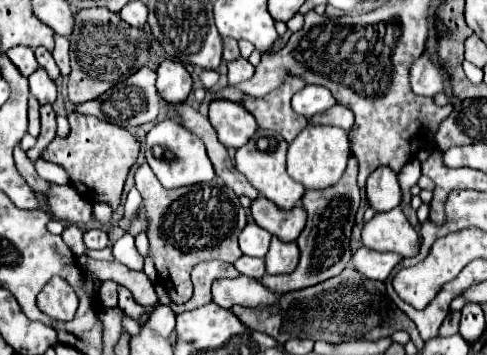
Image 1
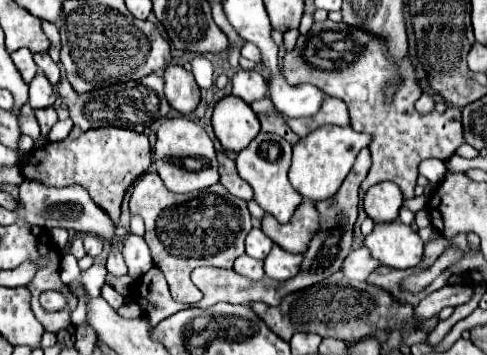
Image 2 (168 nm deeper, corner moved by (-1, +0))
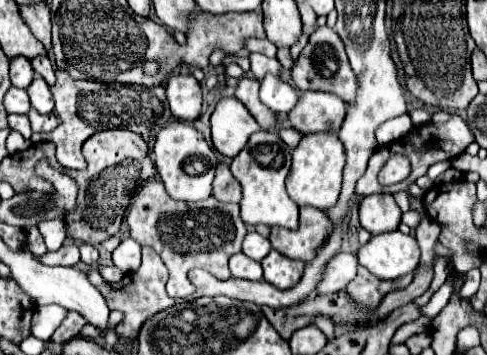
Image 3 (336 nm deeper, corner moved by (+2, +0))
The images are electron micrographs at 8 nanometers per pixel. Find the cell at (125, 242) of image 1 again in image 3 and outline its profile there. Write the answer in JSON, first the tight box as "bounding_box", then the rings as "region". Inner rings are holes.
{"bounding_box":[112,239,140,273],"region":[[[124,239],[112,253],[112,261],[114,265],[122,271],[122,273],[132,273],[140,267],[140,245],[134,239]]]}

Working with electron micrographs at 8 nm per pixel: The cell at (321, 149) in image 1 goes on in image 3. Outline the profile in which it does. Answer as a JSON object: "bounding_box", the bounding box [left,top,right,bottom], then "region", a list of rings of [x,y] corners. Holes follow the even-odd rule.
{"bounding_box":[286,133,344,211],"region":[[[312,133],[304,135],[300,145],[292,153],[292,167],[286,177],[286,191],[296,205],[312,205],[316,209],[328,211],[336,205],[340,195],[344,169],[344,147],[334,133]]]}

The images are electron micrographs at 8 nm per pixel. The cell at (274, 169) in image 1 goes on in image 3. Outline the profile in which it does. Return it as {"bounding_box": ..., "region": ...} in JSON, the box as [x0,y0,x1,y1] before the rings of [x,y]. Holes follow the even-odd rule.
{"bounding_box":[232,131,298,229],"region":[[[258,131],[250,137],[246,147],[232,159],[232,175],[242,185],[242,203],[240,203],[240,217],[246,225],[268,225],[268,227],[284,227],[284,229],[298,229],[298,205],[290,201],[284,179],[290,169],[290,149],[280,141],[276,133]]]}

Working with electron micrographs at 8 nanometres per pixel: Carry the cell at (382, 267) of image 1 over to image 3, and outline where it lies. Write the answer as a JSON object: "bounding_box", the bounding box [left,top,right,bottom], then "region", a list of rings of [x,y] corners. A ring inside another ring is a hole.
{"bounding_box":[316,253,358,295],"region":[[[352,253],[334,255],[332,261],[328,261],[326,265],[320,283],[316,285],[316,293],[332,295],[346,289],[346,285],[356,277],[356,271],[358,271],[358,259]]]}

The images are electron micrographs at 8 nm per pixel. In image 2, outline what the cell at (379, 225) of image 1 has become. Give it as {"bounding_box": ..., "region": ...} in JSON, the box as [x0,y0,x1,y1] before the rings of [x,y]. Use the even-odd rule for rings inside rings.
{"bounding_box":[365,221,423,269],"region":[[[401,221],[375,225],[373,231],[365,237],[365,247],[371,255],[393,269],[415,267],[423,257],[423,241],[409,225]]]}

